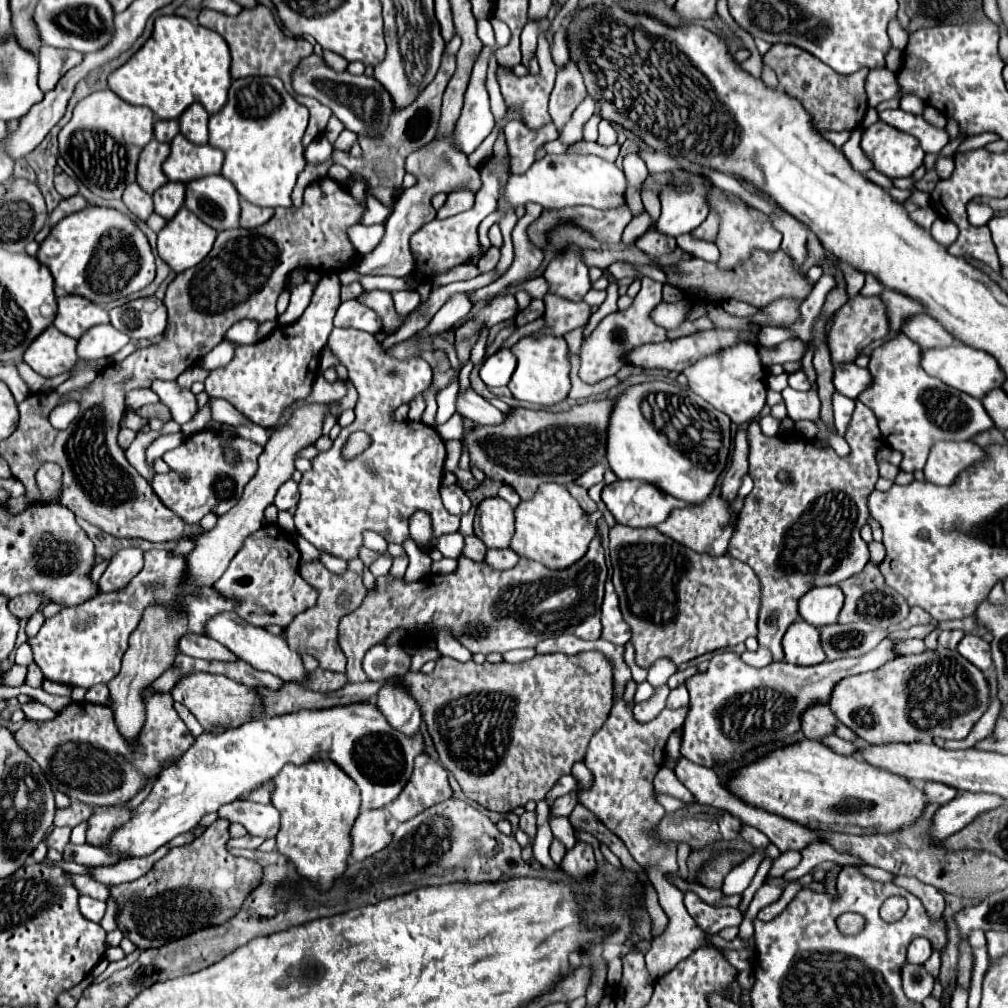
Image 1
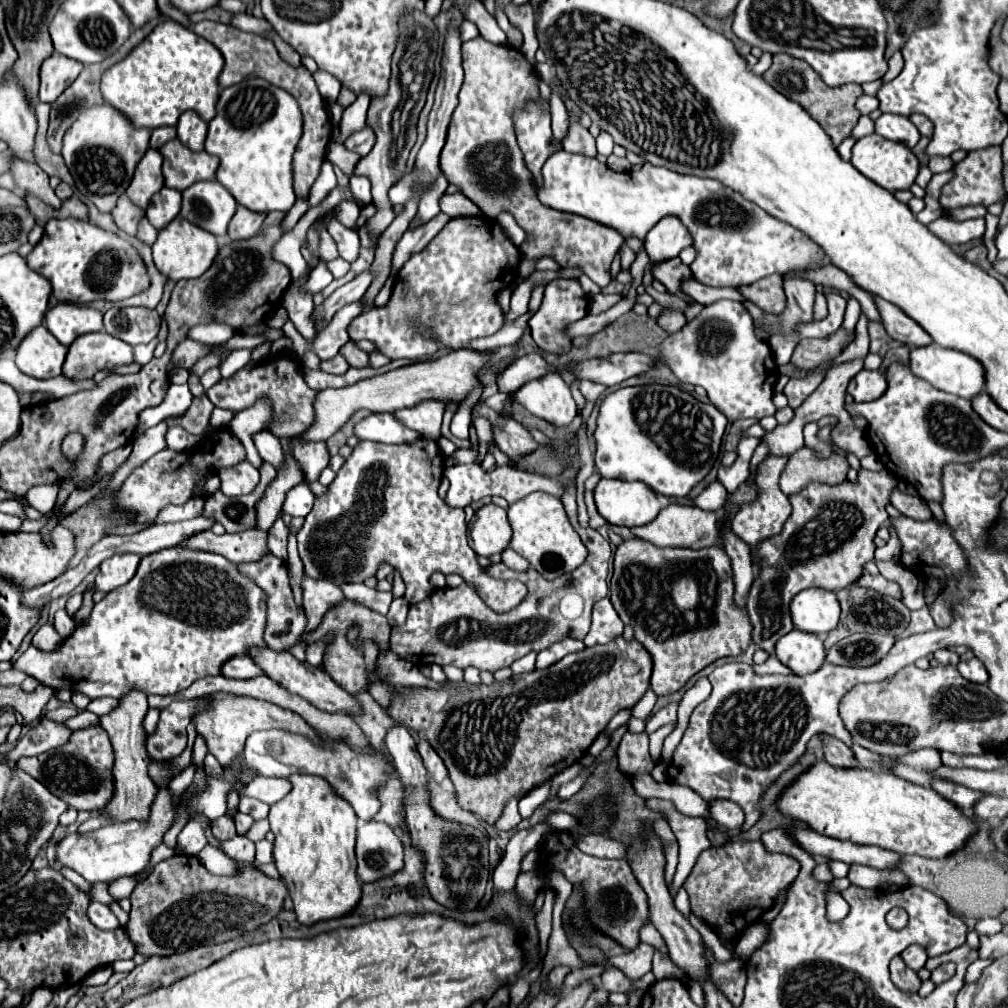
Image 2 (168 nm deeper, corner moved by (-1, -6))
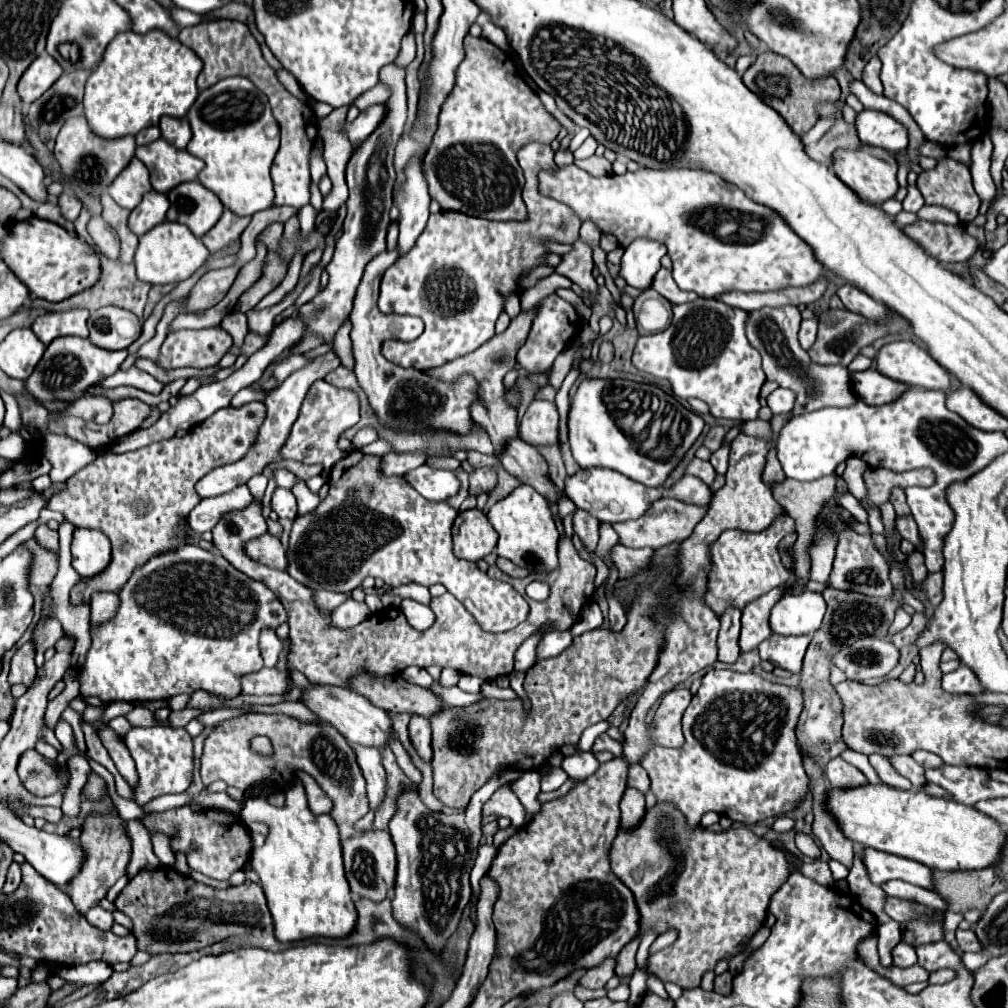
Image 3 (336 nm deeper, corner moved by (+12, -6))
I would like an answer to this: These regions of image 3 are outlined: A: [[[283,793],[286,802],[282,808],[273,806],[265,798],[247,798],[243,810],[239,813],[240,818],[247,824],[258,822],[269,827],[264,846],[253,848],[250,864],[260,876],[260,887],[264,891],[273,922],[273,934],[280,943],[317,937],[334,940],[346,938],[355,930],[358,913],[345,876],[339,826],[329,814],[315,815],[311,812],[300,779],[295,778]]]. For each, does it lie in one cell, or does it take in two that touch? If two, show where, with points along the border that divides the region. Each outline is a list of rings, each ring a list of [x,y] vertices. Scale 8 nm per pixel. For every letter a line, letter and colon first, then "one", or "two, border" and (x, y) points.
A: one

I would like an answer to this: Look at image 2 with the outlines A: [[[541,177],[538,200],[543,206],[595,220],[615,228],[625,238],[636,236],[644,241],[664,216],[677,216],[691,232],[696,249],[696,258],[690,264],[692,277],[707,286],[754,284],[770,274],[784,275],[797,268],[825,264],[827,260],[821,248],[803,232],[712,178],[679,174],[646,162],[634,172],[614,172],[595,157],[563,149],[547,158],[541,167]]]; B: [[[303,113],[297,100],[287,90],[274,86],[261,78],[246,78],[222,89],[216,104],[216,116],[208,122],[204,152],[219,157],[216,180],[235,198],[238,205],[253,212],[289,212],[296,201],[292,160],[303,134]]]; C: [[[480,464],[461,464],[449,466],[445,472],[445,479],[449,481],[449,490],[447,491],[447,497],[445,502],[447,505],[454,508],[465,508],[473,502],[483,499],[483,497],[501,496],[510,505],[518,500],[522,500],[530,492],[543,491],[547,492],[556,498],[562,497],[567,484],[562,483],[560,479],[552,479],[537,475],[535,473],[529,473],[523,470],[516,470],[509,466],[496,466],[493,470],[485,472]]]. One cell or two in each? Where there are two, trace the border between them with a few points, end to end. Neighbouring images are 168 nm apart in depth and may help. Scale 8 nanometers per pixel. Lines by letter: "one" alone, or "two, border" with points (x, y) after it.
A: one
B: one
C: one

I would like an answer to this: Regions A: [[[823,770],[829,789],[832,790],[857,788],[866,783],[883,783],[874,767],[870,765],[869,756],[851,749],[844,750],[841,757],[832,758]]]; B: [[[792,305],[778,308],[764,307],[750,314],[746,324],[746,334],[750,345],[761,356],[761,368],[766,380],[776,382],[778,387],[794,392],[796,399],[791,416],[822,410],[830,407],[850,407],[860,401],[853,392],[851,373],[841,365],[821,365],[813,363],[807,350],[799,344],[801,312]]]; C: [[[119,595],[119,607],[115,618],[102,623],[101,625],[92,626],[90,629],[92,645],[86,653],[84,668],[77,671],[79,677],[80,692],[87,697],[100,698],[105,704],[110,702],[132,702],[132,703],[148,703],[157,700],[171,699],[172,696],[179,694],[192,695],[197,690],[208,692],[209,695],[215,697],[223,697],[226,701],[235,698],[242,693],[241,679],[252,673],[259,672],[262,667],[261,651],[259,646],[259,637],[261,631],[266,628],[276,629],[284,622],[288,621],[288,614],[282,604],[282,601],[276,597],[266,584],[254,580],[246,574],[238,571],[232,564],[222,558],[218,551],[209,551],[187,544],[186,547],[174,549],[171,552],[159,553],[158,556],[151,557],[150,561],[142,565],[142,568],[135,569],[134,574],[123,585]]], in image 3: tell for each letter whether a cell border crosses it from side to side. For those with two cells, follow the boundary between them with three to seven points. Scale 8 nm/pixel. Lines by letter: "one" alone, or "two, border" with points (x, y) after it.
A: two, border (841, 757), (855, 765), (868, 782)
B: one
C: one

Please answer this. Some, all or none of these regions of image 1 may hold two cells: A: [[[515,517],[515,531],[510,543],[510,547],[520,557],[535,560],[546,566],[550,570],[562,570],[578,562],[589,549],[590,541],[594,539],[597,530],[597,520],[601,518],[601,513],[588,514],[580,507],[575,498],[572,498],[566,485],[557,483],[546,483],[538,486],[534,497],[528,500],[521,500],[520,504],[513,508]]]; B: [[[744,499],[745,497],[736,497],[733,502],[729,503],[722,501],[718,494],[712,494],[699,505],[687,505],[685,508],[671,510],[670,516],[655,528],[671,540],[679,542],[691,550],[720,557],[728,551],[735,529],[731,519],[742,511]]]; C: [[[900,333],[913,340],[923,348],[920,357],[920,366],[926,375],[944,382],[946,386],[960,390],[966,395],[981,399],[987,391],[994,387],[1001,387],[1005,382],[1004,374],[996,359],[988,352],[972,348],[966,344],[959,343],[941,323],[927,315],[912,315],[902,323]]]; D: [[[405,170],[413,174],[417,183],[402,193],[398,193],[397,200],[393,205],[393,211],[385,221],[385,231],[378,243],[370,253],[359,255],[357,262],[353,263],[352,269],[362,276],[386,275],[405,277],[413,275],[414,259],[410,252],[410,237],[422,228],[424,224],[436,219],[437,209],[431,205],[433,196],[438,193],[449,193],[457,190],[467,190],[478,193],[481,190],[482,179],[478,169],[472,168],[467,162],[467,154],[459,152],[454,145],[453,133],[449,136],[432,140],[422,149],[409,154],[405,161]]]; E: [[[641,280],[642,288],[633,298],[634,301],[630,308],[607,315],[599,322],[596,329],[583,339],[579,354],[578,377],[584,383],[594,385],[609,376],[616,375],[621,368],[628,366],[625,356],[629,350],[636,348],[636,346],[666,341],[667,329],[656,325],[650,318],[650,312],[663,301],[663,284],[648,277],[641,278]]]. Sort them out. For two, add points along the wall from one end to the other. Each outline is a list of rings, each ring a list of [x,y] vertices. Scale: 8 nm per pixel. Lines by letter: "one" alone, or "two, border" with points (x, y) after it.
A: one
B: one
C: two, border (958, 343), (940, 346), (923, 349)
D: one
E: one

